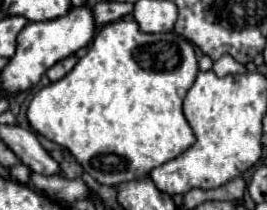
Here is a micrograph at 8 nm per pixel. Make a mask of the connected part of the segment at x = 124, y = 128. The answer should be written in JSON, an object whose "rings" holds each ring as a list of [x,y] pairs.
{"rings":[[[133,18],[105,24],[89,52],[61,80],[41,88],[27,110],[29,124],[67,148],[99,184],[119,186],[177,158],[193,142],[181,104],[199,68],[195,48],[175,32],[143,34]]]}

